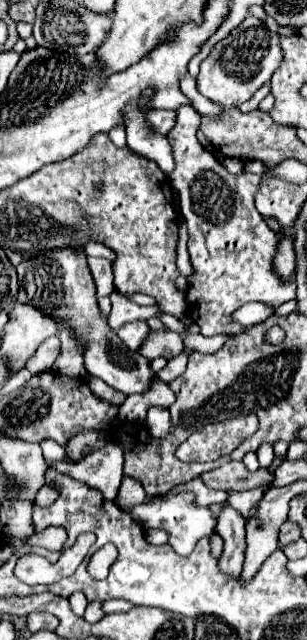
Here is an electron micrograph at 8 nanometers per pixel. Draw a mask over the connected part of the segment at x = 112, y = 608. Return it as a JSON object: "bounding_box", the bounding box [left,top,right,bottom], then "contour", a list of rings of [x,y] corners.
{"bounding_box":[104,600,132,614],"contour":[[[106,600],[104,602],[104,612],[110,614],[110,612],[124,612],[124,610],[130,610],[132,604],[130,602],[124,602],[124,600]]]}

